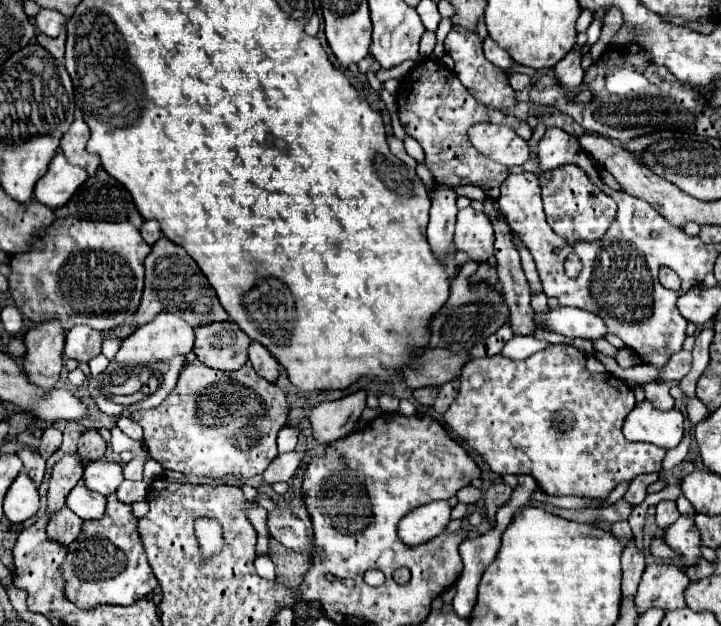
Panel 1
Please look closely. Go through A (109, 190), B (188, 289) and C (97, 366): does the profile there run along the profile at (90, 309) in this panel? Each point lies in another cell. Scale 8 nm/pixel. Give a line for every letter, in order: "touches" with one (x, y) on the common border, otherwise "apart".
A: touches (100, 220)
B: touches (143, 286)
C: apart

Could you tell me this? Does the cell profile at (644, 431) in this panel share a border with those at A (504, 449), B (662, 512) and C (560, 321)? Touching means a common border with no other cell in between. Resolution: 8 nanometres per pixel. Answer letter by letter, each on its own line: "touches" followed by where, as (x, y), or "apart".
A: touches (637, 441)
B: apart
C: apart

